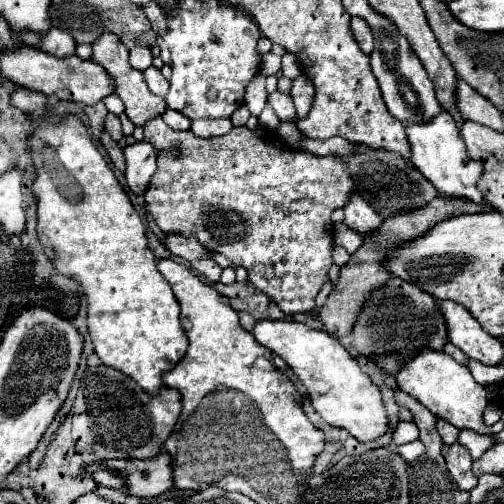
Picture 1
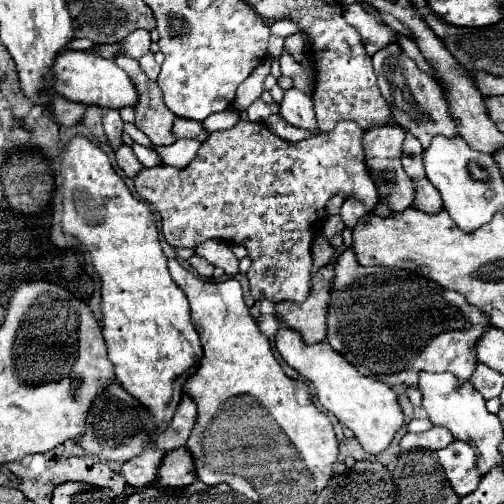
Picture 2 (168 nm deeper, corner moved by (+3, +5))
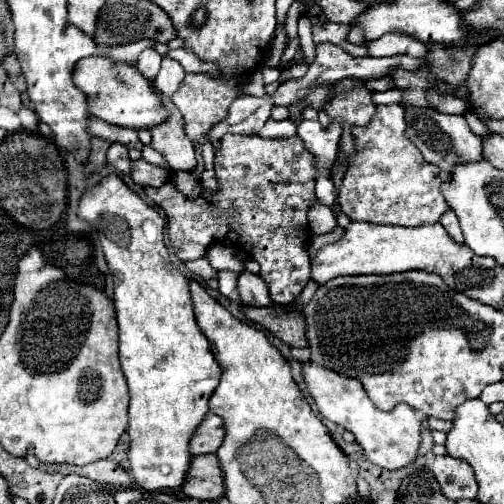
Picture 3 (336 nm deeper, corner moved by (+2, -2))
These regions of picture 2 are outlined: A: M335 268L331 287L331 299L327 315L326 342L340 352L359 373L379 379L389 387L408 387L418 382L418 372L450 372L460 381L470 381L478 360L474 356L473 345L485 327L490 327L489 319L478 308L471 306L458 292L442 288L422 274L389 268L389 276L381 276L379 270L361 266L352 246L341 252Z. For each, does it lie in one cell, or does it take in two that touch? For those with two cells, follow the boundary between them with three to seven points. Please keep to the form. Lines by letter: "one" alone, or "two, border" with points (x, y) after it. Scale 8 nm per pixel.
A: one

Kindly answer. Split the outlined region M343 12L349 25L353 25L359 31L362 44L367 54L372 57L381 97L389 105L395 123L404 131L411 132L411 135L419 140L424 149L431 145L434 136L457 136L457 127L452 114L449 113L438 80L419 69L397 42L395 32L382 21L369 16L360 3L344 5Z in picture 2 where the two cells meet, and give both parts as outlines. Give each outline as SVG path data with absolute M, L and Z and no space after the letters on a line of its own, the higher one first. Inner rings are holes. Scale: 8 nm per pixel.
M360 3L344 5L343 12L349 25L353 25L359 31L362 44L369 56L373 57L381 48L397 42L395 32L382 21L369 16Z
M398 42L389 43L386 47L375 52L372 57L372 65L375 74L377 74L381 97L389 105L395 123L404 131L411 132L411 135L419 140L424 149L431 145L434 136L452 137L458 135L457 127L452 114L449 113L438 80L419 69Z

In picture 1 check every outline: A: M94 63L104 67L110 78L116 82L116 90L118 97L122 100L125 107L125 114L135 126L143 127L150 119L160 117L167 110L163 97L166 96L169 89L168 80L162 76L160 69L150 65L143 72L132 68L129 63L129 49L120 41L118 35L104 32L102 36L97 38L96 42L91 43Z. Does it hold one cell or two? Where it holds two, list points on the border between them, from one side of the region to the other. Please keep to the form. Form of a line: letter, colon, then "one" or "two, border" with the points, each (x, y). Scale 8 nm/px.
A: two, border (143, 72), (143, 79), (147, 86), (162, 98)

